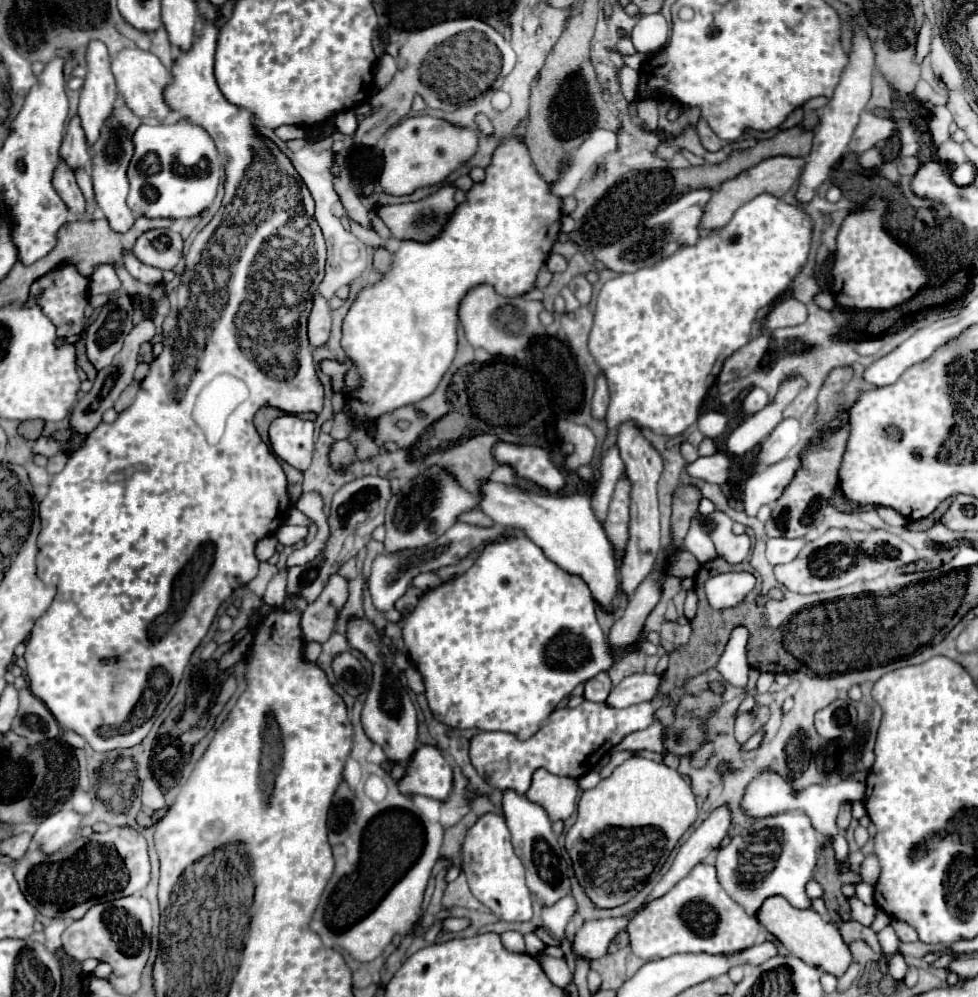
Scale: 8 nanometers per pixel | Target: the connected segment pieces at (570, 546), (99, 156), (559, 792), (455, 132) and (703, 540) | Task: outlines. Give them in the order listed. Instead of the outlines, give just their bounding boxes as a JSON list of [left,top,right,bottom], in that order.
[[481,481,619,611],[91,103,141,233],[525,769,577,821],[379,115,477,195],[685,513,717,563]]

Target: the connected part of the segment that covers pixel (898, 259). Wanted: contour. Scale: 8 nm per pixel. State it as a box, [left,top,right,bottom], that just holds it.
[833,199,927,309]

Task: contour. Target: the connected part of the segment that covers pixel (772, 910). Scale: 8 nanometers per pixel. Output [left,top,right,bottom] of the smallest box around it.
[759,897,853,977]

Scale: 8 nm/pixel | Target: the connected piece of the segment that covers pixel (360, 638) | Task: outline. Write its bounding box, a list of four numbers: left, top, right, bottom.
[347,619,417,763]

